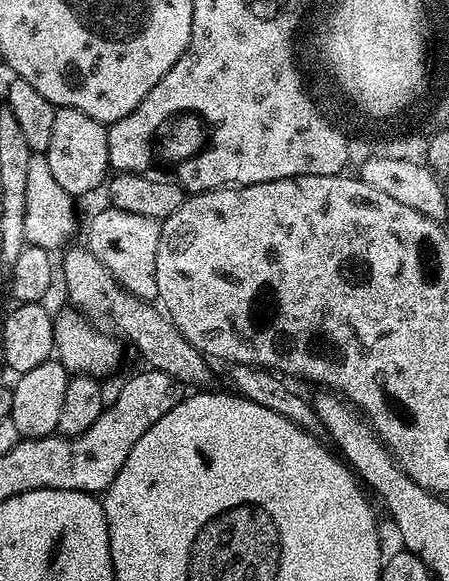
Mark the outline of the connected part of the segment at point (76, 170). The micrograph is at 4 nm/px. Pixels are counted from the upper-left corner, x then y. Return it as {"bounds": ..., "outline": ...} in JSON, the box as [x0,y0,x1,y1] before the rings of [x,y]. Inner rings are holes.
{"bounds":[47,108,111,198],"outline":[[[57,108],[55,127],[51,129],[51,146],[47,153],[52,183],[63,186],[65,193],[74,198],[95,191],[101,183],[102,187],[111,172],[107,158],[108,133],[106,125],[83,114],[83,110]]]}

